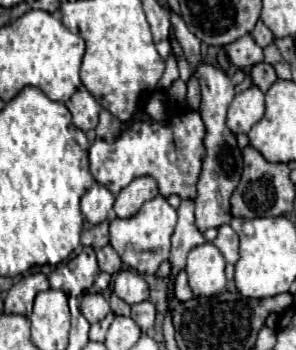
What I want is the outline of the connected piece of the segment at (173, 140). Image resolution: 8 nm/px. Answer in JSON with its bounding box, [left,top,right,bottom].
[88,103,206,199]

